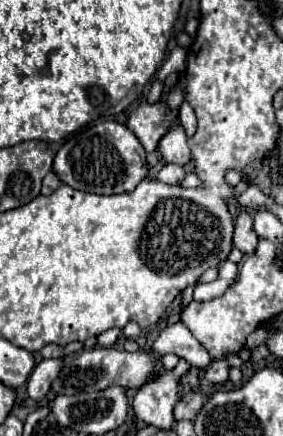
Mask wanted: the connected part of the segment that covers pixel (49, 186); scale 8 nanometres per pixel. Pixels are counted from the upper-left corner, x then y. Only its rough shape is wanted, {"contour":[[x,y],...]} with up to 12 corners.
{"contour":[[53,171],[43,179],[41,193],[51,195],[61,181]]}

